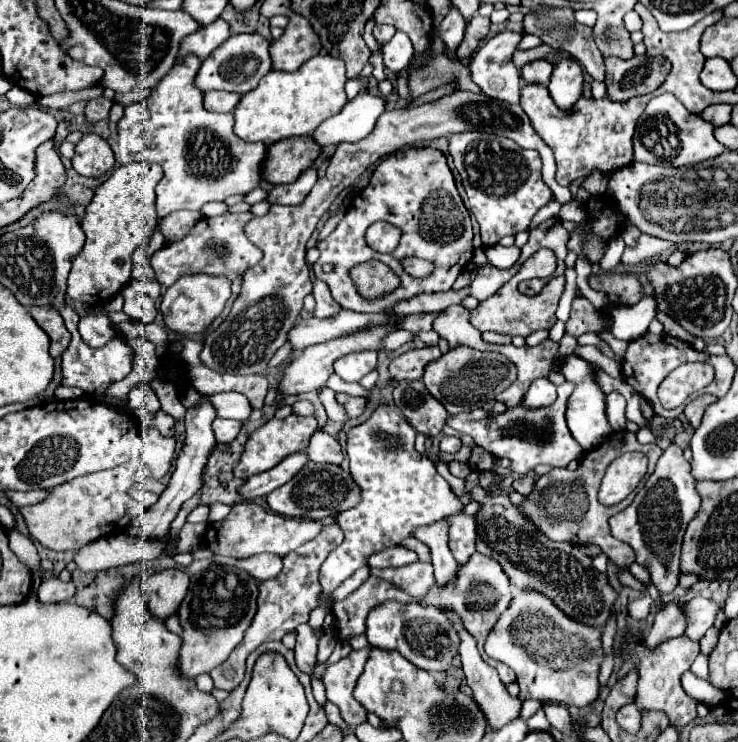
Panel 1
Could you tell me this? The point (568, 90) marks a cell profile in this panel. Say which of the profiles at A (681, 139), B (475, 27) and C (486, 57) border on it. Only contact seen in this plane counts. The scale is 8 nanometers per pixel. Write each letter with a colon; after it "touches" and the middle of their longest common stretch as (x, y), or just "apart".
A: apart
B: apart
C: apart

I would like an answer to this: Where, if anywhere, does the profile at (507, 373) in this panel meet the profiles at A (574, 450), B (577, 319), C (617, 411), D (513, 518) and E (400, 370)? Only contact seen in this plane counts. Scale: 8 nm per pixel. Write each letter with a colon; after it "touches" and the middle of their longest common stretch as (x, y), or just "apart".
A: touches (466, 411)
B: apart
C: apart
D: apart
E: touches (428, 365)

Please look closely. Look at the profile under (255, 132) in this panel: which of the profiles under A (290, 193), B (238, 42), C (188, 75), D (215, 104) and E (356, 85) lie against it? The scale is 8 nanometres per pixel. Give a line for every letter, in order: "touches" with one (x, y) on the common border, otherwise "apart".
A: apart
B: touches (257, 84)
C: touches (243, 138)
D: touches (237, 104)
E: touches (345, 91)

